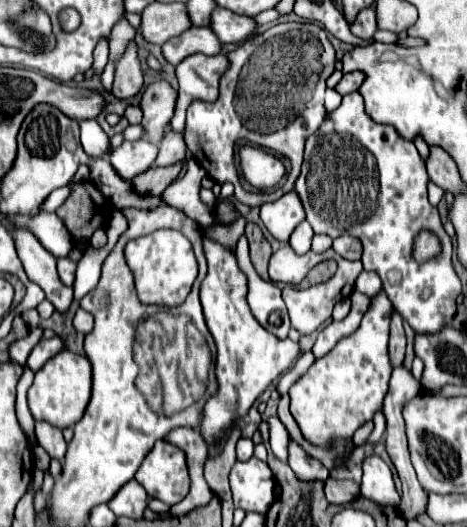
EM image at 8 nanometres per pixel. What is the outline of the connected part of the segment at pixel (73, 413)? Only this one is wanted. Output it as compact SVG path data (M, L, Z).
M60 351L34 375L34 383L28 389L28 407L36 421L46 421L58 429L72 427L82 419L92 395L92 367L86 355L72 351Z

